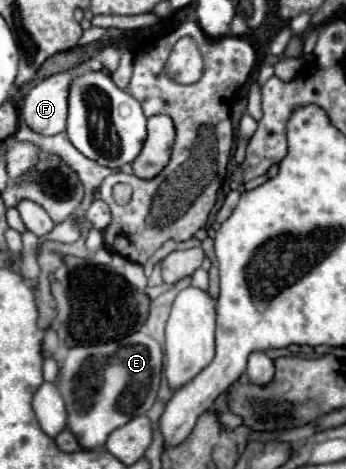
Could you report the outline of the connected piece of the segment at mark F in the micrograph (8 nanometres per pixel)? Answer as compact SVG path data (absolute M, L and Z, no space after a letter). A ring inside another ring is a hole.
M54 74L32 86L24 98L22 118L38 134L58 134L66 130L70 74Z

